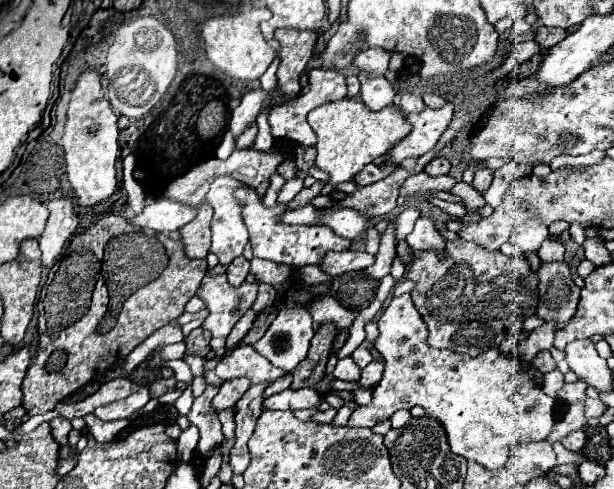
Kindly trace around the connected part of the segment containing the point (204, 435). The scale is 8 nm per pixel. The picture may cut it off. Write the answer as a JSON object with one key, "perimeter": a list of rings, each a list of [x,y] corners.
{"perimeter":[[[206,384],[206,390],[202,396],[198,396],[194,400],[194,406],[188,414],[188,420],[200,430],[200,442],[198,442],[198,452],[208,456],[214,446],[218,442],[224,440],[222,436],[222,428],[220,428],[220,420],[212,408],[212,398],[216,396],[218,392],[218,386],[212,386],[212,384]]]}

